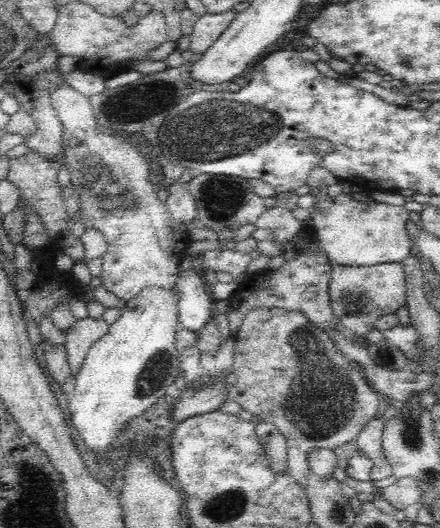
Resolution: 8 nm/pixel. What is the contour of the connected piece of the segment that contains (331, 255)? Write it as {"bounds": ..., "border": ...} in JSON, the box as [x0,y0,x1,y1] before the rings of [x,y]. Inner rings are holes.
{"bounds":[308,193,413,267],"border":[[[344,193],[334,199],[334,205],[313,215],[308,225],[317,232],[318,247],[327,254],[329,263],[336,266],[372,267],[382,264],[401,264],[413,251],[412,239],[406,232],[405,222],[410,211],[404,207],[363,205]]]}

